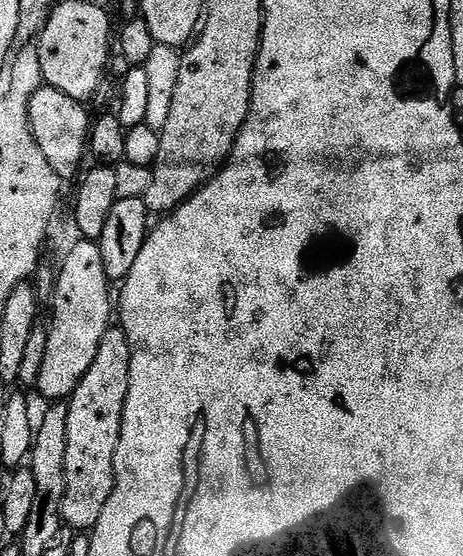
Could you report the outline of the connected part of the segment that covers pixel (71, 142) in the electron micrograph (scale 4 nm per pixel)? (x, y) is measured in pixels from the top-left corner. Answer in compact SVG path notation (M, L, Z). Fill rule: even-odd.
M41 87L33 94L27 103L27 113L31 123L31 133L41 146L41 154L49 161L49 166L57 170L60 181L74 181L84 167L83 156L89 152L89 137L91 134L92 117L87 117L84 101L69 98L69 94L61 94L61 90ZM80 167L80 168L79 168ZM76 175L76 176L75 176ZM75 176L75 177L74 177Z

